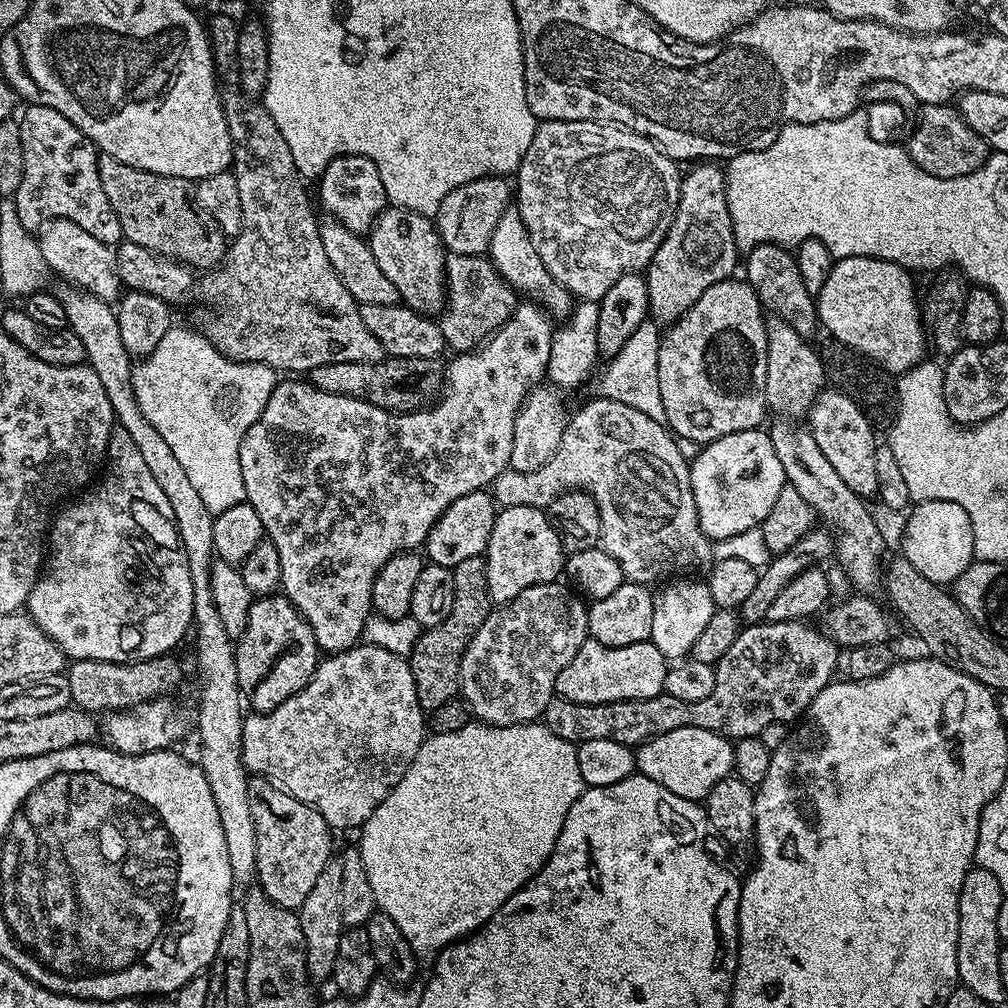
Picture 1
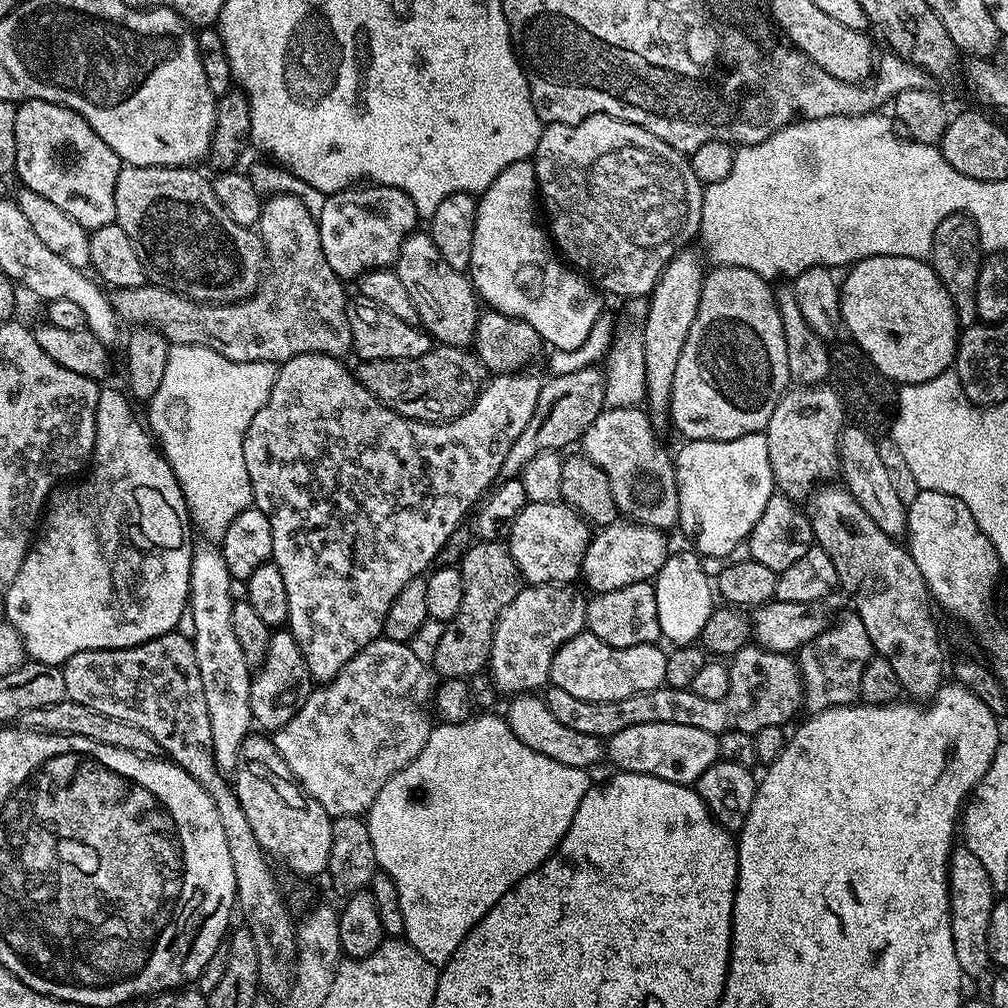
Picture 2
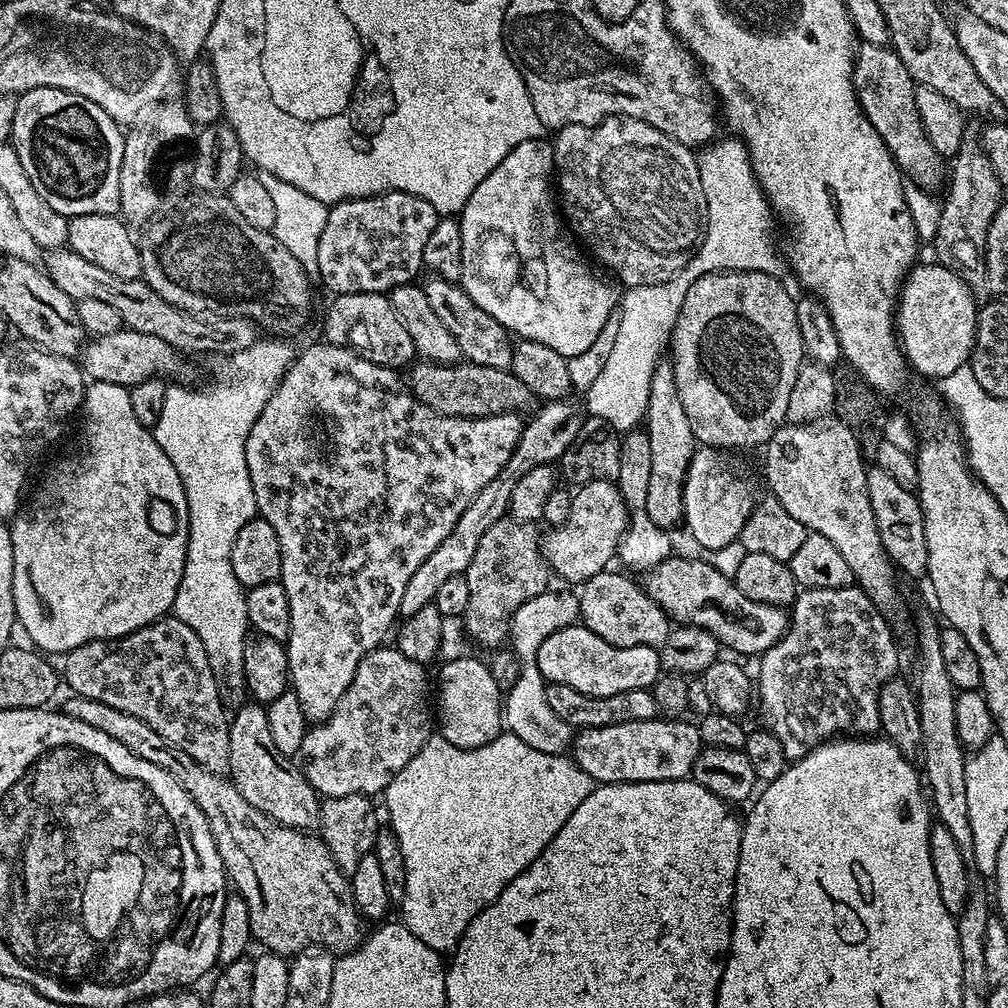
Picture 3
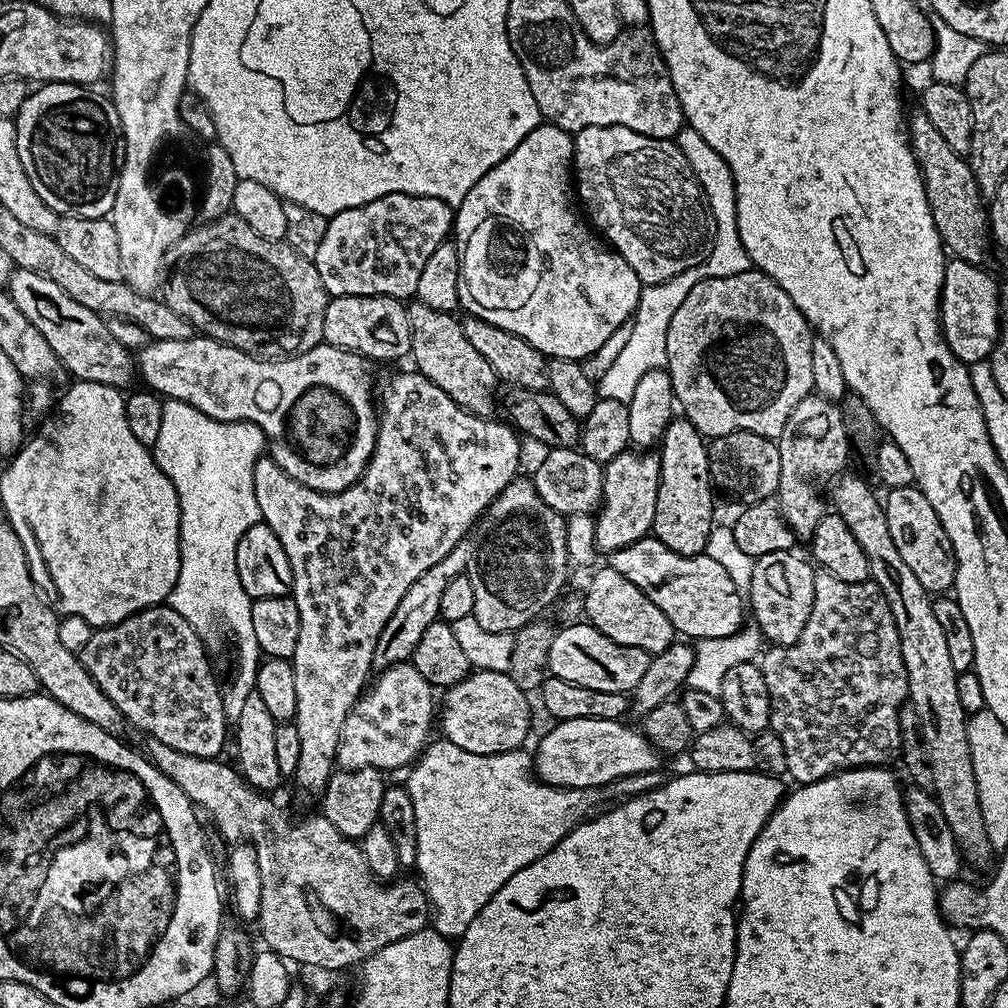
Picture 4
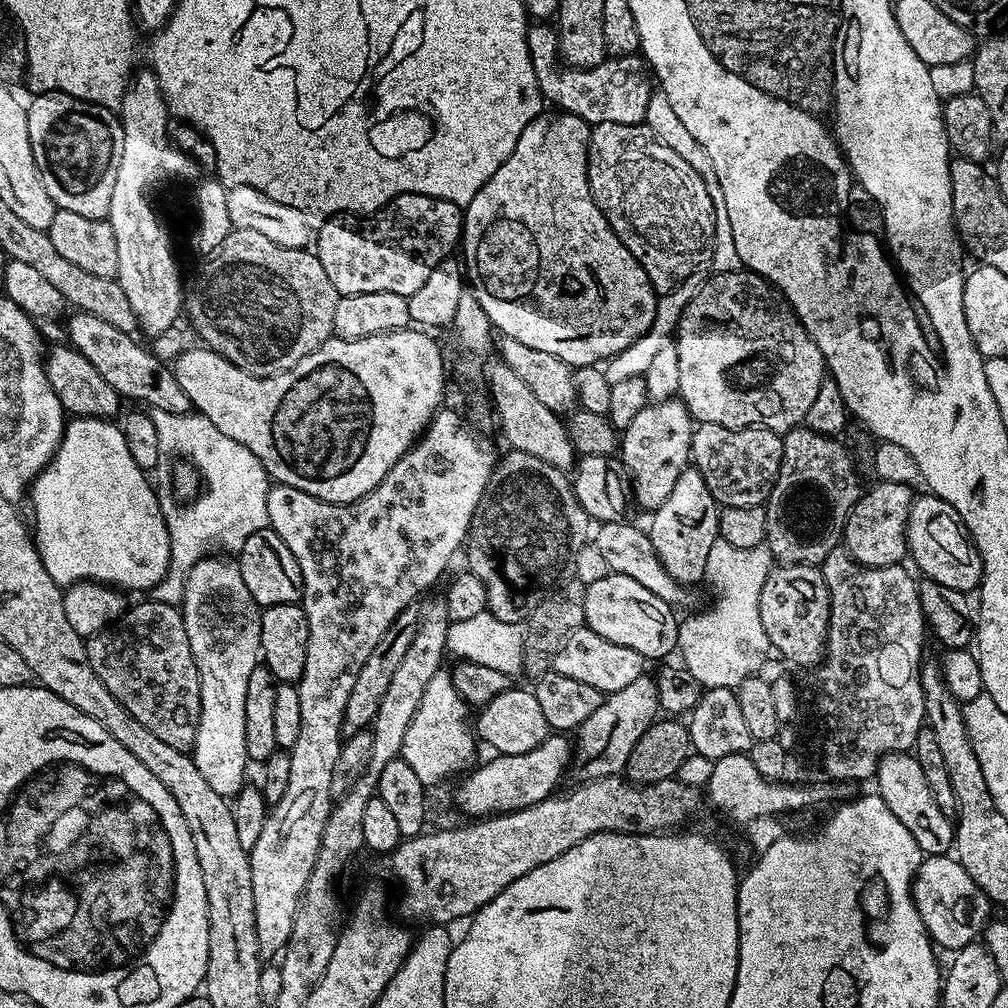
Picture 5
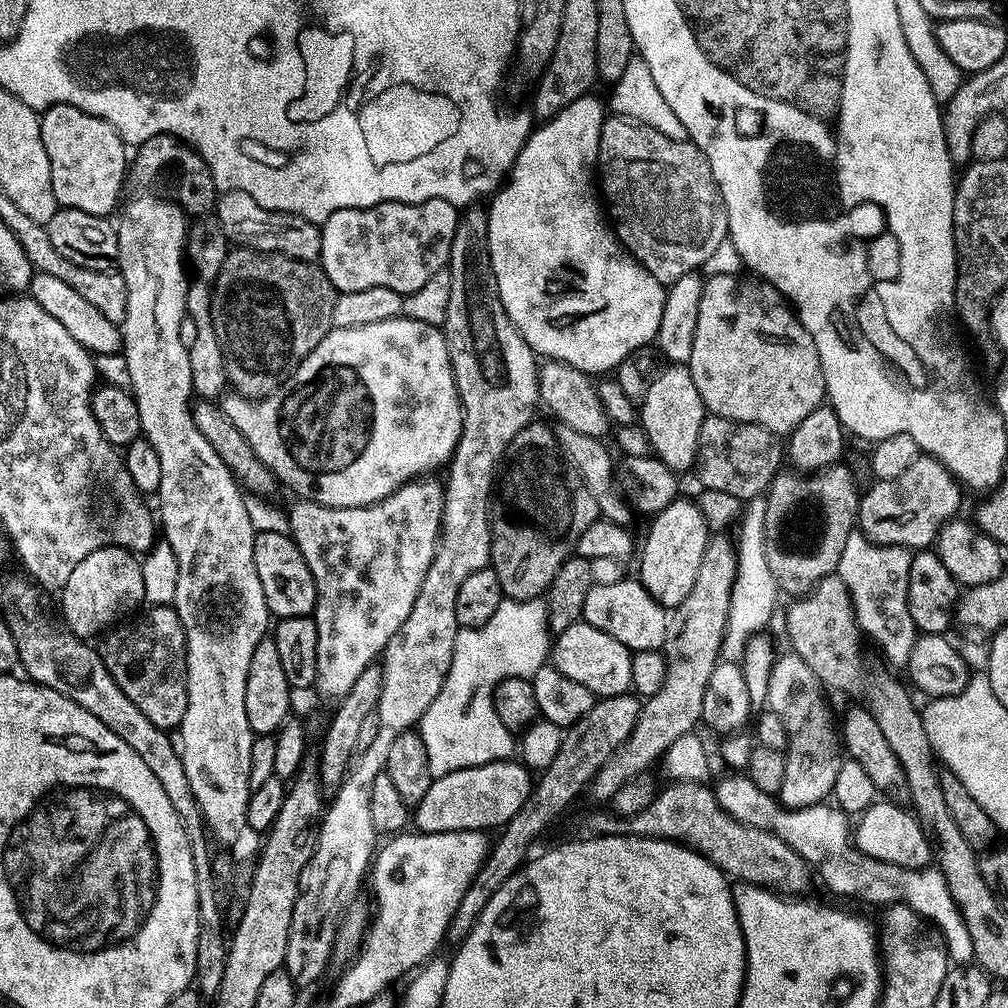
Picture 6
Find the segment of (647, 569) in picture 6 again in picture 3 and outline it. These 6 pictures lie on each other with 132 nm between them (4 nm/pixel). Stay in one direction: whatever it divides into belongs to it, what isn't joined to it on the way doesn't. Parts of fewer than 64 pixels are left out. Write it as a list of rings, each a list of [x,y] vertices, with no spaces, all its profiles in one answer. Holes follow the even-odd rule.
[[[661,359],[654,370],[654,378],[650,378],[650,398],[646,406],[646,414],[642,421],[643,431],[647,433],[651,451],[651,473],[649,490],[646,493],[646,511],[651,522],[667,530],[674,529],[684,518],[684,475],[690,466],[690,458],[696,453],[698,441],[690,430],[690,418],[686,418],[686,410],[682,406],[682,398],[678,398],[678,382],[674,382],[674,370],[671,359]]]

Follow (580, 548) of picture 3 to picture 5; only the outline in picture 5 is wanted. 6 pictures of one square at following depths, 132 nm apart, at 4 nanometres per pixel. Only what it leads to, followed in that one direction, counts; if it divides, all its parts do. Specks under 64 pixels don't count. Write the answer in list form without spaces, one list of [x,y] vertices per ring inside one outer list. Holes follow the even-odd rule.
[[[673,398],[656,403],[649,402],[633,418],[630,426],[622,429],[618,456],[630,477],[635,503],[637,500],[645,508],[645,513],[655,512],[658,506],[662,506],[662,502],[666,502],[666,498],[670,498],[682,470],[689,468],[693,427],[692,415],[684,401]]]

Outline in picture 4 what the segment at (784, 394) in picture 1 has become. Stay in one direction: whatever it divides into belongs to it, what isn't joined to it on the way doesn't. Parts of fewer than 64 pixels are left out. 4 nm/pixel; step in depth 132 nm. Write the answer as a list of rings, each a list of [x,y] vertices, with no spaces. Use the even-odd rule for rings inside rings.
[[[841,475],[831,485],[832,500],[836,503],[835,515],[843,518],[846,526],[850,526],[854,538],[858,538],[858,546],[862,546],[868,559],[868,575],[871,583],[880,587],[890,606],[890,614],[894,614],[894,626],[898,626],[898,642],[902,646],[902,662],[906,666],[908,675],[908,700],[914,706],[922,726],[922,738],[928,751],[930,770],[934,770],[936,801],[942,806],[942,814],[946,814],[946,822],[950,822],[950,830],[954,830],[954,838],[958,842],[963,859],[967,863],[969,860],[972,864],[984,864],[994,855],[994,849],[992,843],[988,841],[986,826],[982,822],[982,810],[978,802],[978,782],[974,778],[974,762],[970,758],[968,716],[962,702],[958,702],[958,674],[954,670],[946,647],[942,625],[932,609],[933,597],[922,586],[922,582],[918,582],[910,566],[906,566],[902,554],[898,554],[898,546],[894,546],[894,538],[890,538],[890,526],[886,522],[883,503],[879,499],[876,501],[875,494],[868,489],[868,484],[862,477],[848,475]]]

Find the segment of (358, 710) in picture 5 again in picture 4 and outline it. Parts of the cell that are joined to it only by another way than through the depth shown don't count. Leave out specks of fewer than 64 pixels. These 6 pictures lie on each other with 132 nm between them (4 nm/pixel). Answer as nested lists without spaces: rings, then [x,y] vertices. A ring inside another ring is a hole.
[[[461,542],[454,546],[454,550],[450,550],[450,554],[446,554],[446,558],[442,558],[442,562],[430,566],[430,570],[426,570],[426,574],[422,574],[422,578],[418,578],[418,582],[414,582],[414,586],[410,586],[410,590],[406,590],[402,602],[398,602],[394,614],[390,614],[390,622],[386,622],[382,634],[378,634],[378,646],[374,646],[372,655],[373,669],[383,670],[395,664],[403,664],[414,654],[414,646],[418,646],[418,638],[422,638],[426,626],[430,626],[435,620],[440,619],[439,602],[442,599],[442,589],[453,578],[467,573],[468,559],[471,556],[471,543]]]

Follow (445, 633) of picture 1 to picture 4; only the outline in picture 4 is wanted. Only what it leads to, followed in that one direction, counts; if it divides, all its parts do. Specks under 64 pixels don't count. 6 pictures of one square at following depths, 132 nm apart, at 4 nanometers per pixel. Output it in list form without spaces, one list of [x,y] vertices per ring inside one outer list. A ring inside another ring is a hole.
[[[517,478],[510,481],[503,490],[492,499],[492,504],[481,515],[474,528],[476,540],[471,541],[472,556],[468,559],[466,575],[474,585],[474,610],[478,626],[491,632],[511,632],[535,621],[541,614],[553,607],[565,591],[570,561],[566,550],[566,520],[544,504],[538,496],[533,481]]]

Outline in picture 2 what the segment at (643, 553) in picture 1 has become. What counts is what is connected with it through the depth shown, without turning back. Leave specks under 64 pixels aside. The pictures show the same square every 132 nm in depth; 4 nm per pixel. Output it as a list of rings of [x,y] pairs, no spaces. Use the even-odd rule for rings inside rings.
[[[605,407],[585,430],[582,452],[610,478],[610,490],[621,517],[646,527],[675,529],[680,522],[680,495],[674,456],[660,445],[656,436],[659,435],[652,427],[651,415],[643,407]]]

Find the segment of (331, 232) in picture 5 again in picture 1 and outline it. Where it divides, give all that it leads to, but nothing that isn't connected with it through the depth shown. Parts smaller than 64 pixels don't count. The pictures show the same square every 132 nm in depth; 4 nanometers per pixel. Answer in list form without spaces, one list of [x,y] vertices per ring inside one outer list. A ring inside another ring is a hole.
[[[336,156],[330,162],[330,166],[326,166],[324,173],[319,176],[318,184],[320,184],[320,200],[318,196],[319,207],[321,209],[324,207],[328,211],[325,213],[342,226],[346,226],[346,230],[357,234],[371,232],[372,223],[384,213],[385,208],[389,207],[386,186],[382,186],[382,178],[378,174],[378,166],[374,166],[374,162],[370,162],[370,158],[366,158],[365,156]]]

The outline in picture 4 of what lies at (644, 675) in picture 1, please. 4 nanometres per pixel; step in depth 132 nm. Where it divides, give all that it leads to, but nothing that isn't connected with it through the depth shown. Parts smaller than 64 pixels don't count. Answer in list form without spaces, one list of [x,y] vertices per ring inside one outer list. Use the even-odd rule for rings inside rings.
[[[572,622],[564,629],[557,631],[550,645],[548,672],[558,678],[566,678],[566,682],[574,682],[578,686],[590,686],[590,690],[610,690],[630,694],[642,682],[646,675],[646,666],[650,666],[652,656],[646,650],[638,650],[638,646],[622,646],[606,634],[602,634],[593,624]]]

